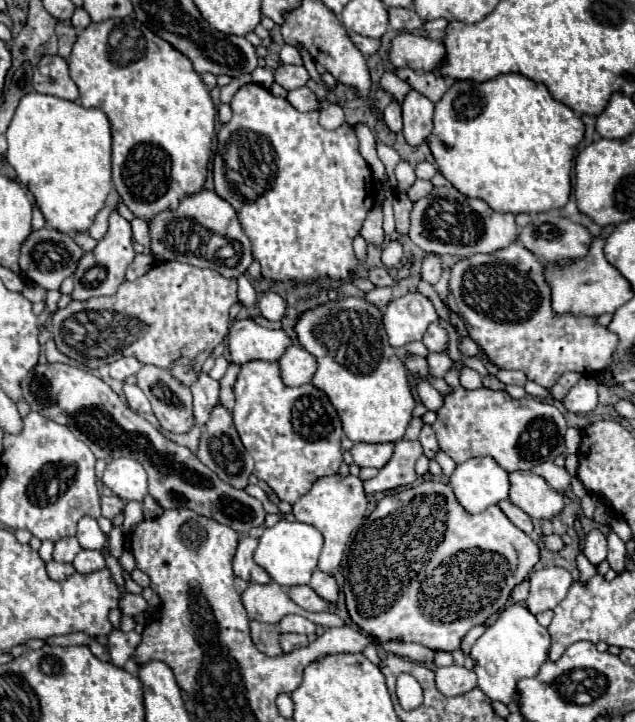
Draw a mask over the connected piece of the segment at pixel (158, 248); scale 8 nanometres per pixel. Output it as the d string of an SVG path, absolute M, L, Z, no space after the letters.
M202 188L196 194L184 196L174 210L164 210L148 222L150 252L154 260L176 260L196 268L210 268L228 278L244 274L252 262L250 240L242 232L238 216L230 202L222 200L214 190Z

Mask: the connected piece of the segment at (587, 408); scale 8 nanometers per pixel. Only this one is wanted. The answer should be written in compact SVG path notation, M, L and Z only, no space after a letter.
M582 376L566 394L566 398L562 400L564 408L576 414L584 414L584 412L592 412L598 404L598 396L596 396L596 380L592 376Z

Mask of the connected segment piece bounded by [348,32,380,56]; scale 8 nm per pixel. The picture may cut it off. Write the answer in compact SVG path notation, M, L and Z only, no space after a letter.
M348 32L348 38L356 44L356 48L364 54L364 56L370 56L370 54L374 54L376 50L378 50L378 40L374 40L374 38L366 38L366 36L360 36L360 34L354 34L354 32Z

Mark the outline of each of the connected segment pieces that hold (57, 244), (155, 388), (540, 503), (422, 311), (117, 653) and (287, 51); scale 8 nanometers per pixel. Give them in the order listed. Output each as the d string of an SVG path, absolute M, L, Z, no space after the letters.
M42 228L42 230L36 230L28 236L28 240L24 242L22 250L20 250L20 268L26 270L32 278L32 282L36 282L38 286L46 288L46 290L58 290L62 280L66 276L72 276L74 270L76 270L76 264L82 256L82 248L68 236L68 234L62 234L54 228Z
M142 366L136 374L138 388L148 396L160 426L170 432L188 432L194 426L190 388L178 384L170 370Z
M510 472L510 502L524 510L530 518L548 520L556 516L564 502L544 478L534 472Z
M408 292L392 300L384 312L384 326L394 348L422 340L426 328L438 320L432 302L420 292Z
M114 630L110 634L110 656L112 656L112 664L114 666L124 666L126 660L132 658L134 650L138 648L138 644L142 642L142 636L138 632L122 632L122 630Z
M288 44L280 52L280 60L282 60L282 64L296 64L296 66L302 64L302 58L300 58L298 50L294 46L288 46Z

